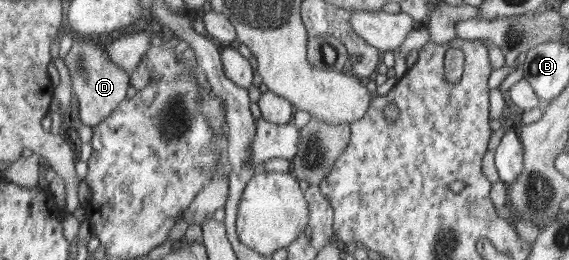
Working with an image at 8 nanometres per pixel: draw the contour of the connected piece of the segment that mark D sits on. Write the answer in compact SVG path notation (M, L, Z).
M75 35L71 50L63 59L70 71L72 95L78 97L80 120L84 126L90 128L97 127L103 120L110 117L121 102L125 101L128 87L130 87L128 83L131 83L128 81L129 73L112 63L108 55L100 51L96 42L98 42L96 37L84 38Z

